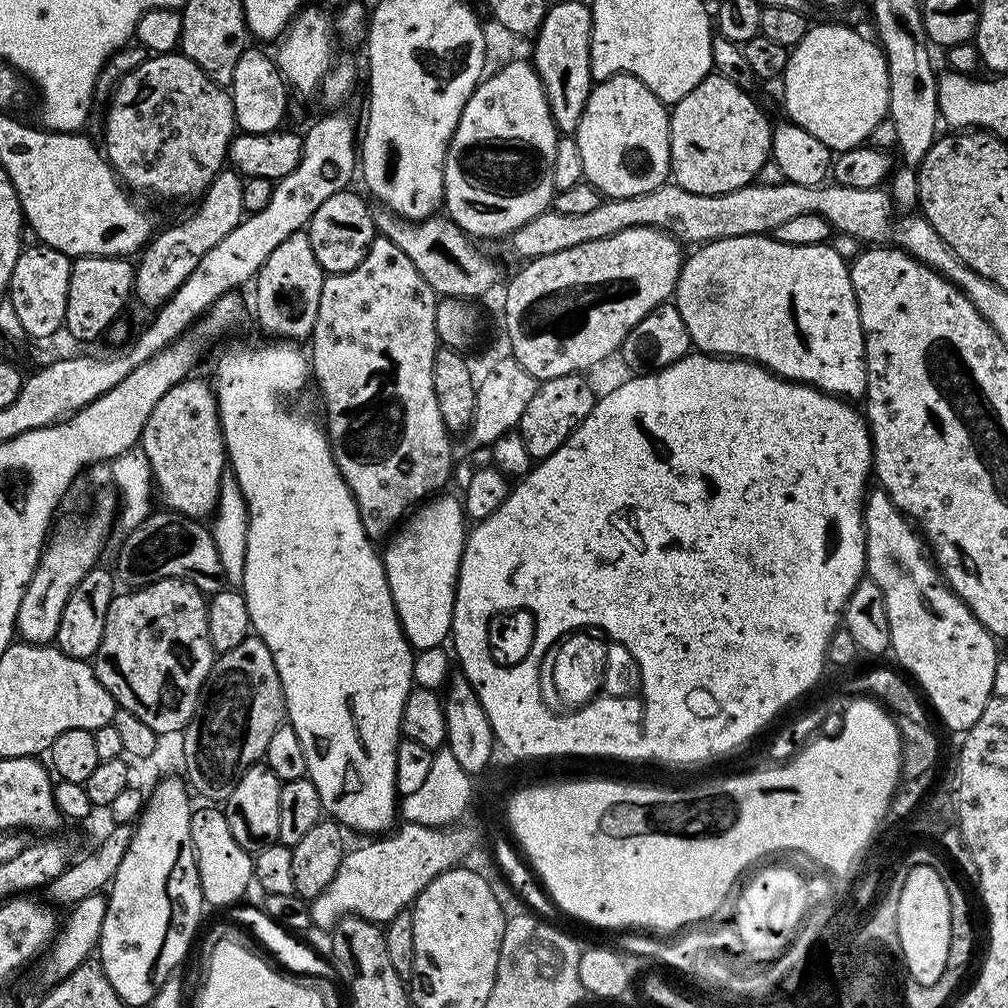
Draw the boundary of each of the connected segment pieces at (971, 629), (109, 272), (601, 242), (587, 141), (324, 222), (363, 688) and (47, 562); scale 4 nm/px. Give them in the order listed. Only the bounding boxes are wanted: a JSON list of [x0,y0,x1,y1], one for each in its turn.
[[864,490,998,734],[64,256,136,344],[504,228,686,381],[574,74,672,200],[308,190,378,273],[214,342,414,834],[16,490,117,646]]

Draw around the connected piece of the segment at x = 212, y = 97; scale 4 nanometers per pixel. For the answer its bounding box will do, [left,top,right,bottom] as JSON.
[102,51,238,200]

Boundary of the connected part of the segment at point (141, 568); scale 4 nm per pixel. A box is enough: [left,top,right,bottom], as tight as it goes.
[114,510,225,594]

